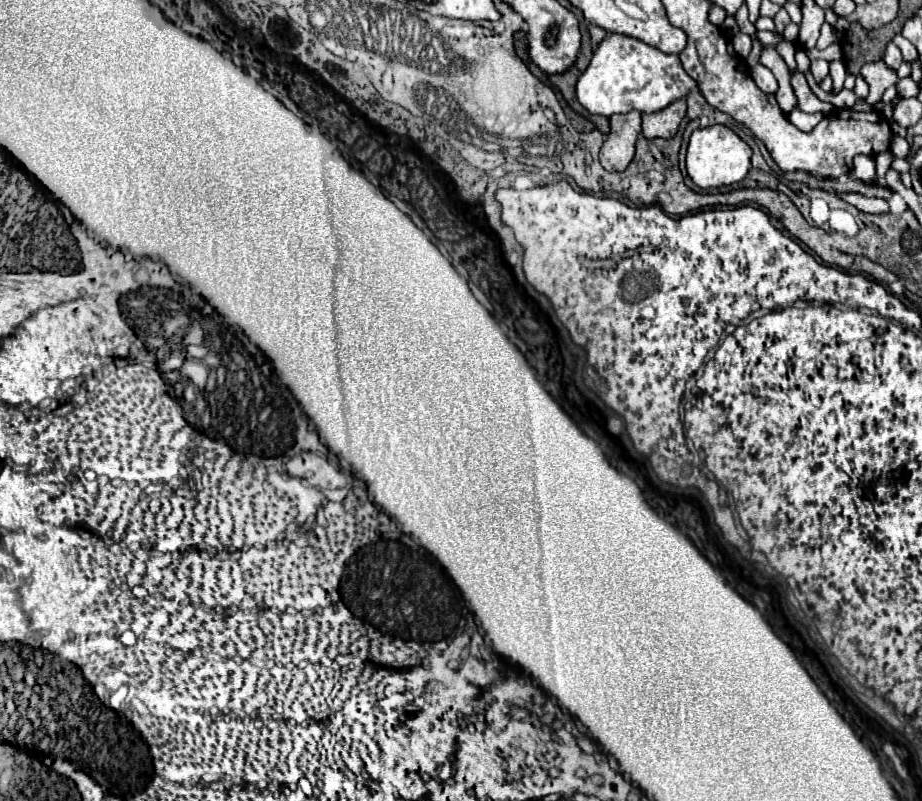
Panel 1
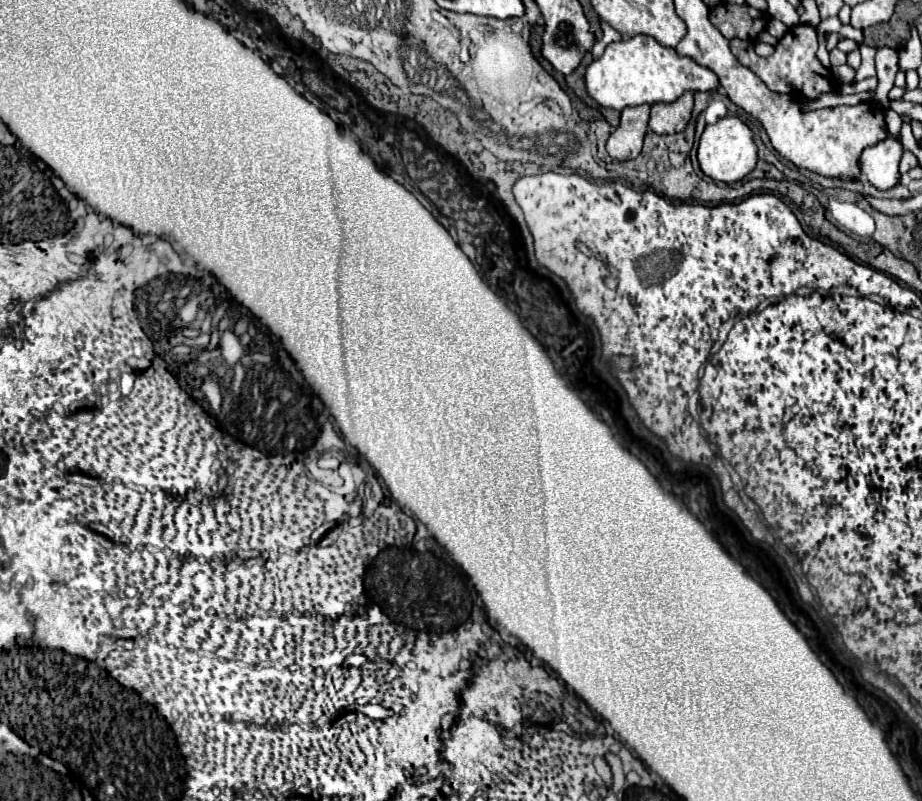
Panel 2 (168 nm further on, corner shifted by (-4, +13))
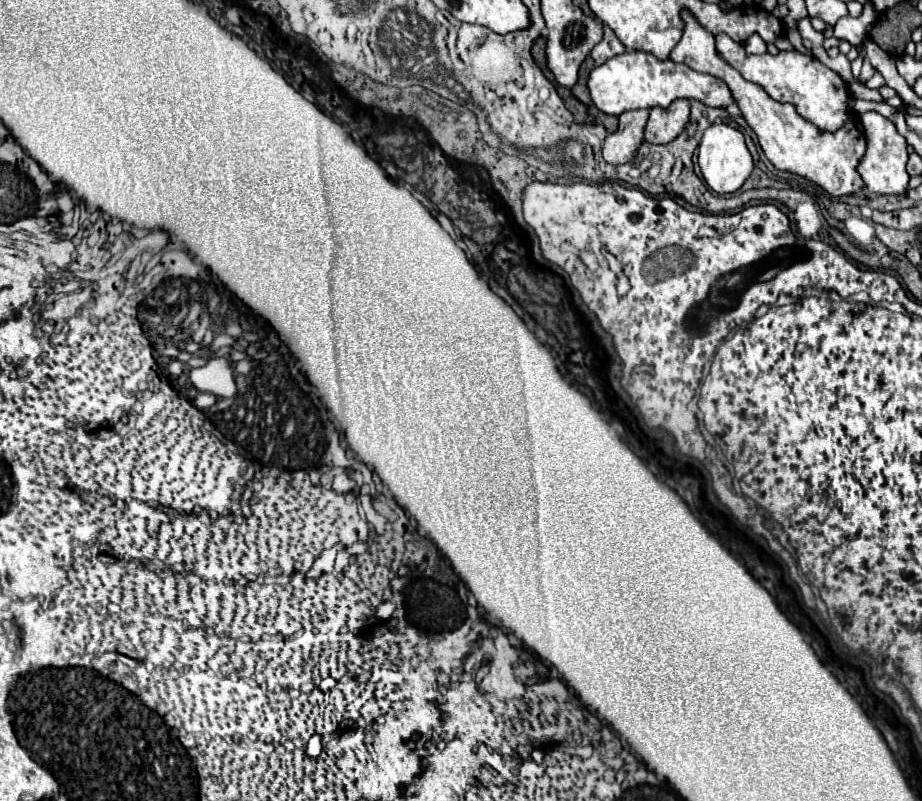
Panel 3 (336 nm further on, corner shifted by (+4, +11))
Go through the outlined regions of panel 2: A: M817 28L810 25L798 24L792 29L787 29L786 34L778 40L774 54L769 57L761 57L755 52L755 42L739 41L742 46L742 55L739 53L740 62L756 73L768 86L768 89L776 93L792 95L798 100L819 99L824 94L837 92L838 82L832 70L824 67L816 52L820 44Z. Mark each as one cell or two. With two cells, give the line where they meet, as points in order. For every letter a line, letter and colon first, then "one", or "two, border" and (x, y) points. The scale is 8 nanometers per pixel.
A: one

